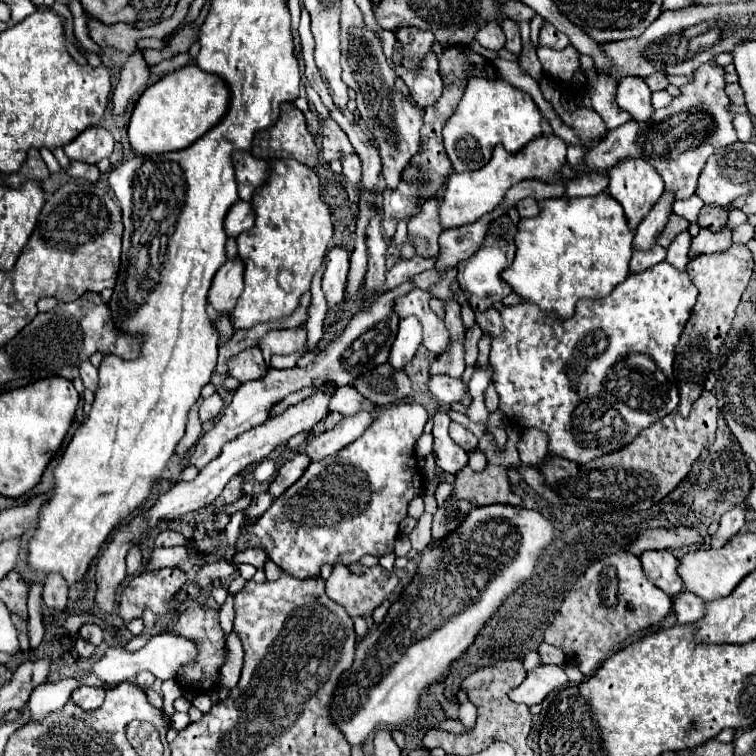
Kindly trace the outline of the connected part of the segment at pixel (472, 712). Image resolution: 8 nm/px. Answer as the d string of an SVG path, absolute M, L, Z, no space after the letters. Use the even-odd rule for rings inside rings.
M471 702L461 704L459 720L461 720L461 724L465 726L465 730L467 730L467 732L471 732L471 730L473 730L473 726L475 726L475 722L477 722L477 710L475 710L475 706L473 706Z

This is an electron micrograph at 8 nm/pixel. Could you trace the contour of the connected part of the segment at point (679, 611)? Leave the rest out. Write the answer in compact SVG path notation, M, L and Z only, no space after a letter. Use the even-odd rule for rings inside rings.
M681 592L679 596L673 598L673 602L675 602L675 616L677 616L679 624L697 622L705 616L707 602L693 592Z

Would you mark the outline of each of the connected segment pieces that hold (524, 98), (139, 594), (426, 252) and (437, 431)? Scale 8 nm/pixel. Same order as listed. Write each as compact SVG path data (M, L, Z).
M471 76L465 94L455 108L453 116L443 126L443 140L449 160L457 172L473 172L483 168L497 144L503 144L507 152L517 154L531 140L541 136L541 112L529 94L517 90L505 80Z
M161 568L137 574L121 592L119 616L123 622L131 622L133 618L139 618L145 608L155 614L167 612L169 602L161 602L161 594L167 594L171 600L185 582L187 574L179 568Z
M430 199L426 201L421 213L412 218L408 223L408 234L415 240L416 254L430 258L437 256L439 252L438 238L442 232L439 224L438 201Z
M437 412L433 416L433 438L435 438L435 444L433 444L433 456L435 456L435 462L441 470L445 472L459 472L463 466L467 466L467 452L461 450L461 446L457 446L457 442L453 442L449 438L449 416L447 412Z

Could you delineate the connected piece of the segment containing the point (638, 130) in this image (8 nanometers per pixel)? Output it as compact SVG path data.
M701 64L693 72L691 82L679 88L679 96L675 96L669 106L655 110L645 122L631 120L615 130L609 130L593 150L585 152L585 166L579 170L563 166L563 176L571 178L573 174L589 172L593 168L609 170L623 158L645 158L661 174L667 194L673 194L675 200L689 198L697 188L697 178L707 158L737 142L733 128L735 114L729 110L729 104L731 100L725 94L725 70L717 64Z

